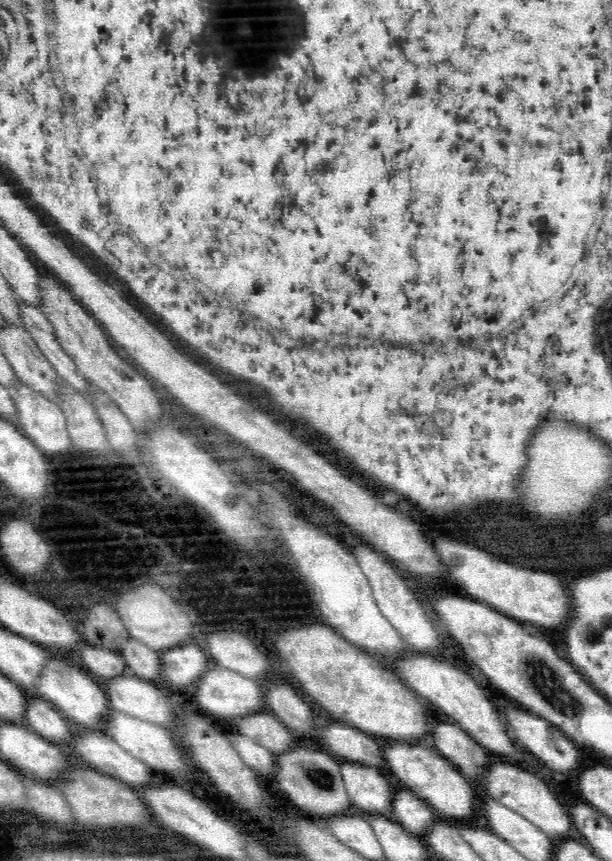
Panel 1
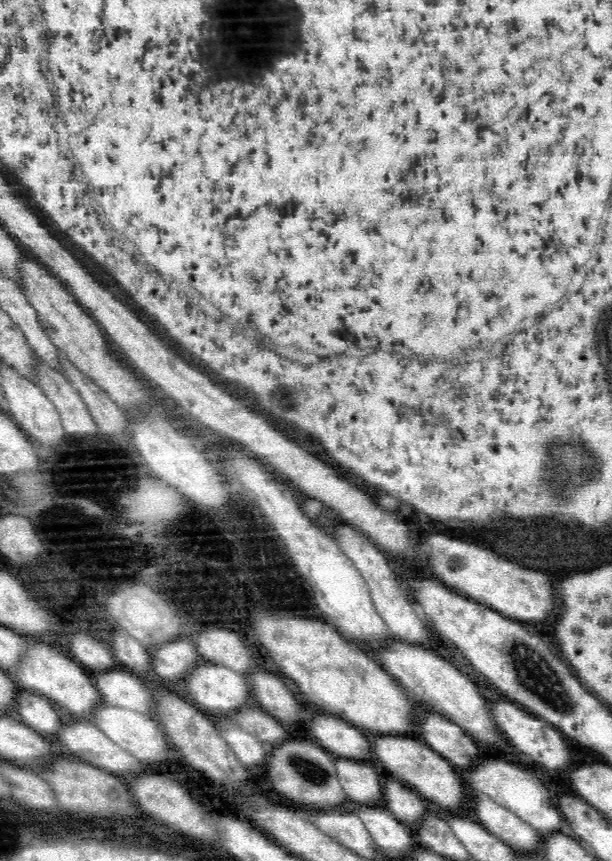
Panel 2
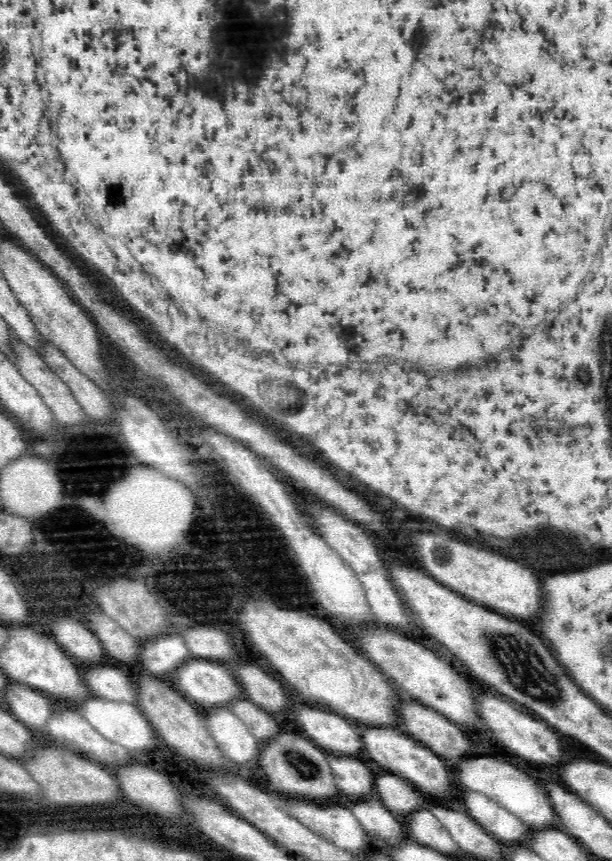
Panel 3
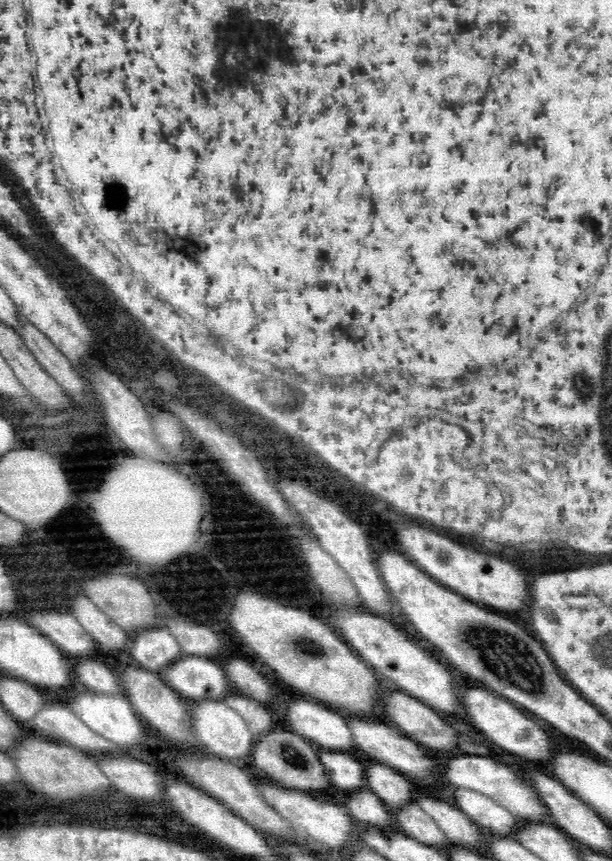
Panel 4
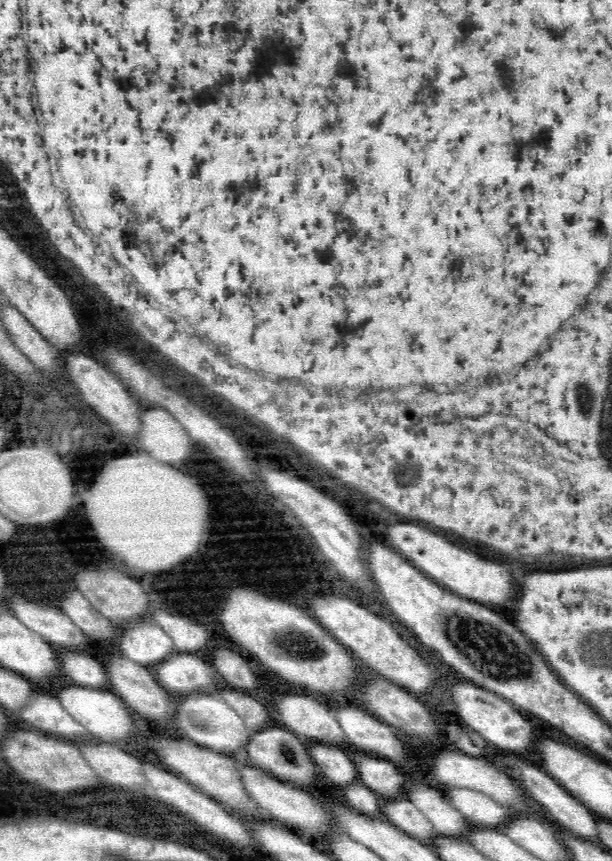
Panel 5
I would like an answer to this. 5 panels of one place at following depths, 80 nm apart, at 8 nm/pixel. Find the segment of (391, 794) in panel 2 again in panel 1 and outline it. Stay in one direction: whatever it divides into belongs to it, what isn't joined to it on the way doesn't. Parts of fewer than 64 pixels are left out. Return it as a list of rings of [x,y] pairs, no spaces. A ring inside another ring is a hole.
[[[394,790],[392,794],[392,814],[394,820],[416,836],[426,834],[428,828],[434,824],[432,810],[422,802],[422,799],[408,790]]]

